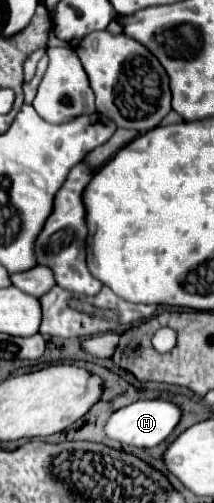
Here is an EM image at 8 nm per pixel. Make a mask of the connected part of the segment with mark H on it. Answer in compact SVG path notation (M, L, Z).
M138 400L134 404L128 404L128 406L112 412L104 426L104 434L106 434L106 438L116 440L126 446L152 448L170 436L170 432L178 424L178 420L180 420L180 408L176 404L166 402L166 400Z

